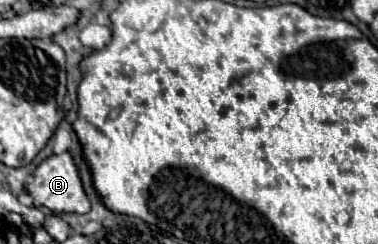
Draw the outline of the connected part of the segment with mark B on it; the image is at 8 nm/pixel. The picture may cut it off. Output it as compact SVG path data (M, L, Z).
M69 152L57 154L57 156L49 156L47 160L43 160L33 176L27 180L25 184L25 192L33 198L33 206L35 208L49 208L55 214L63 214L63 212L77 212L77 214L85 214L91 210L91 204L83 192L77 168L73 164L73 158Z

